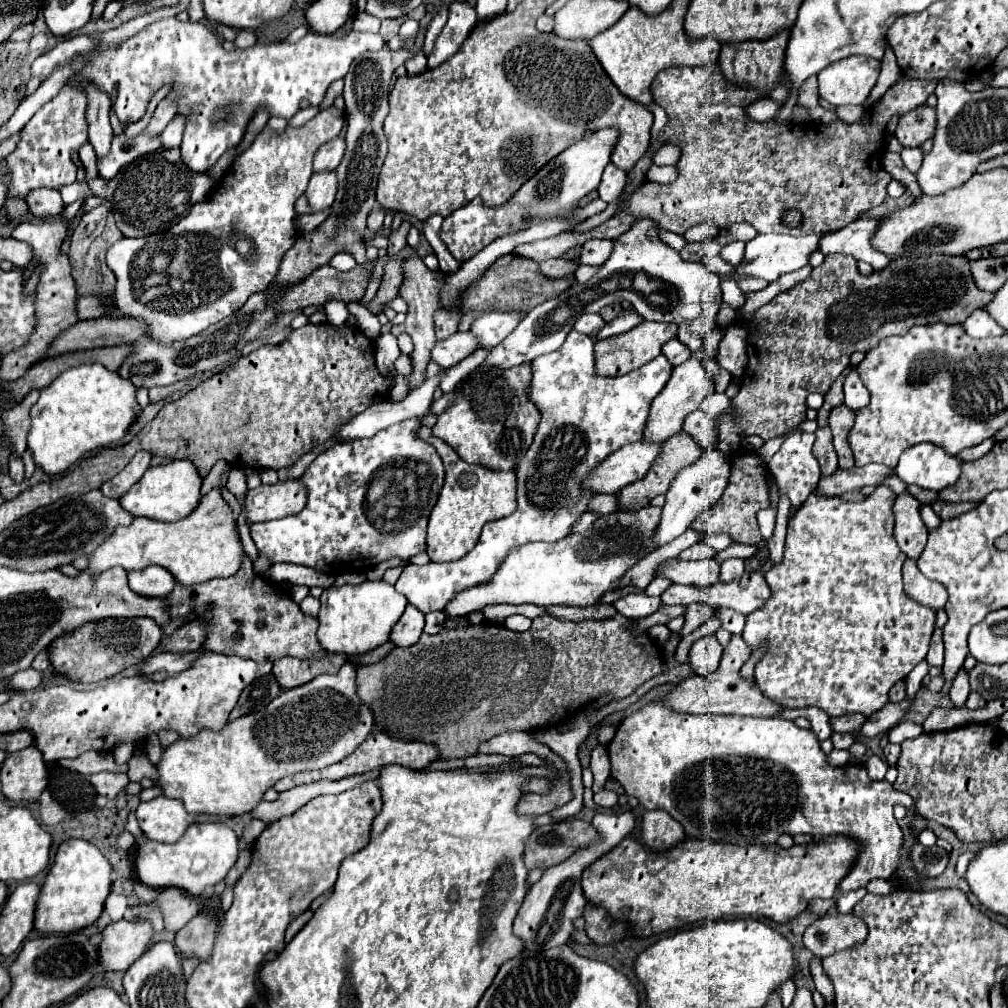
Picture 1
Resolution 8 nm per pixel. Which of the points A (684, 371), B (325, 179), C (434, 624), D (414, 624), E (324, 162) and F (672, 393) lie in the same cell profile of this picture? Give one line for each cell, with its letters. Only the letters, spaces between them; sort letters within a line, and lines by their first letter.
A F
B
C
D
E

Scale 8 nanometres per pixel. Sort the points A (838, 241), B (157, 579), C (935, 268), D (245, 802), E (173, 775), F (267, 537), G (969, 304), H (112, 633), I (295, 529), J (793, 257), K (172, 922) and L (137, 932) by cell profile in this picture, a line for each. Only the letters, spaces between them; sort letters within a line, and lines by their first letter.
A
B
C G
D E
F I
H
J
K
L

